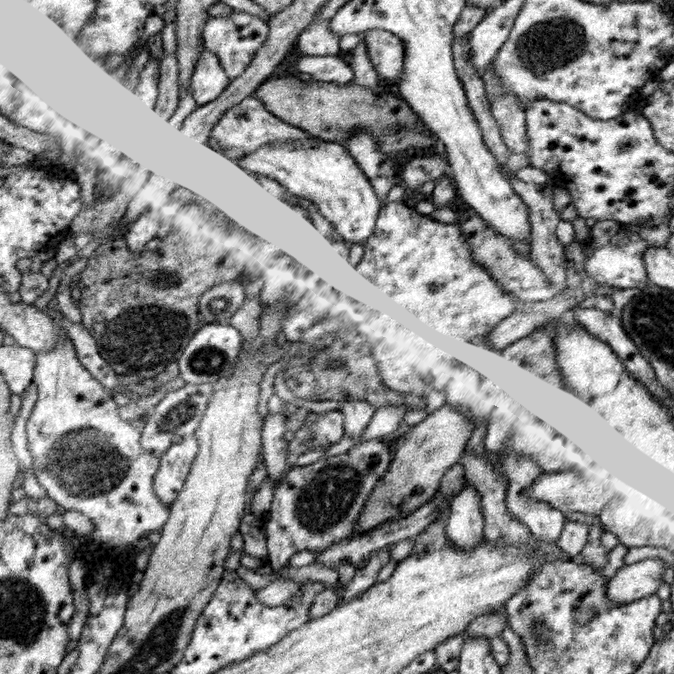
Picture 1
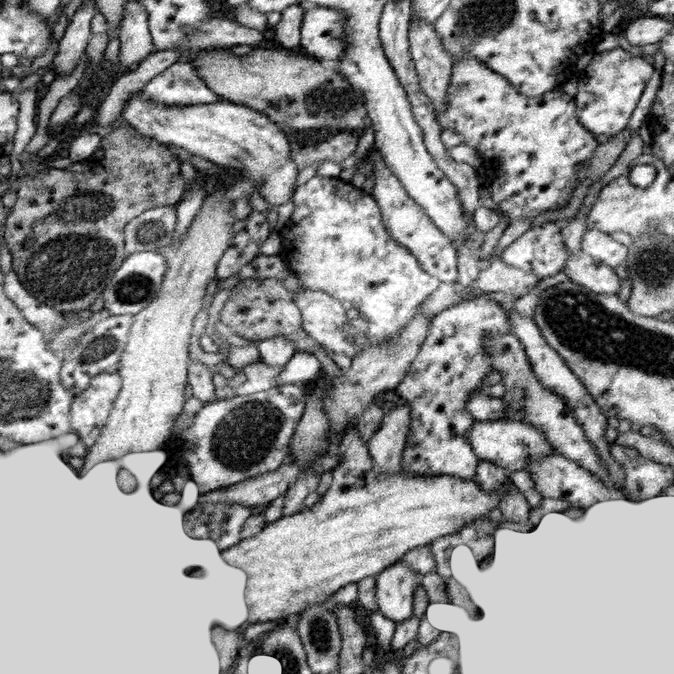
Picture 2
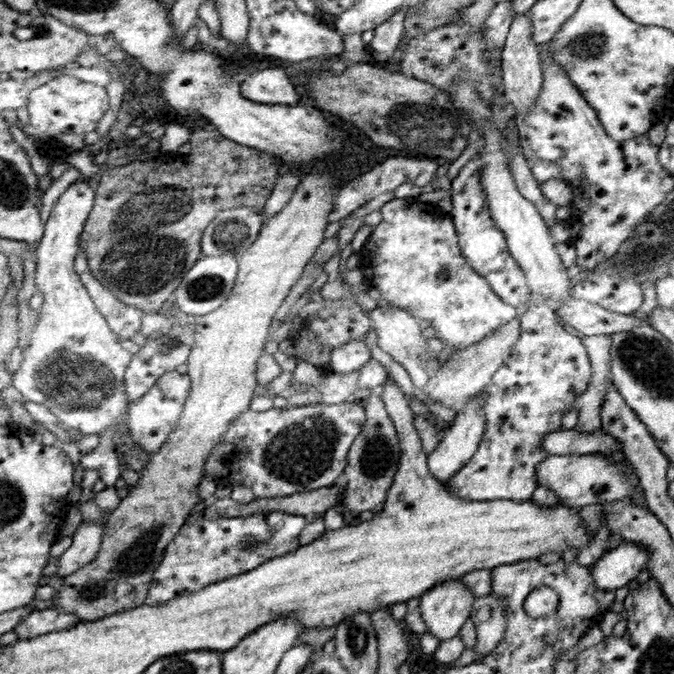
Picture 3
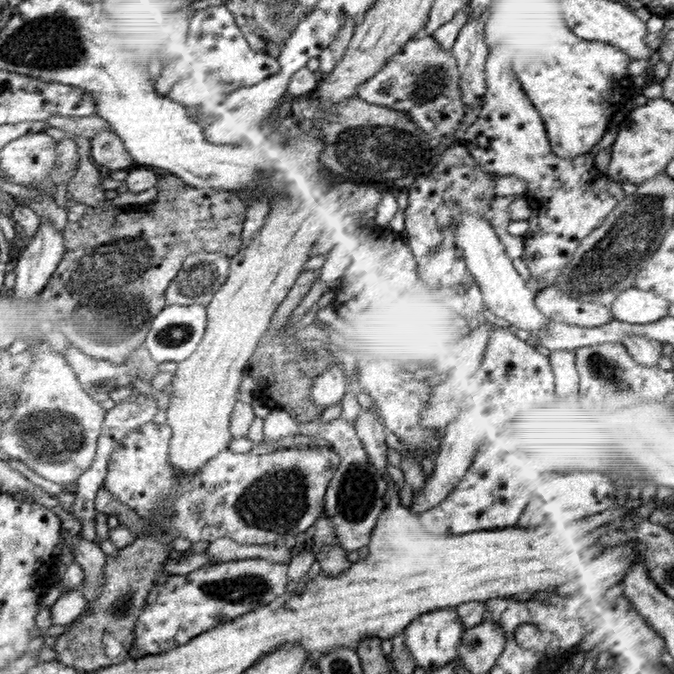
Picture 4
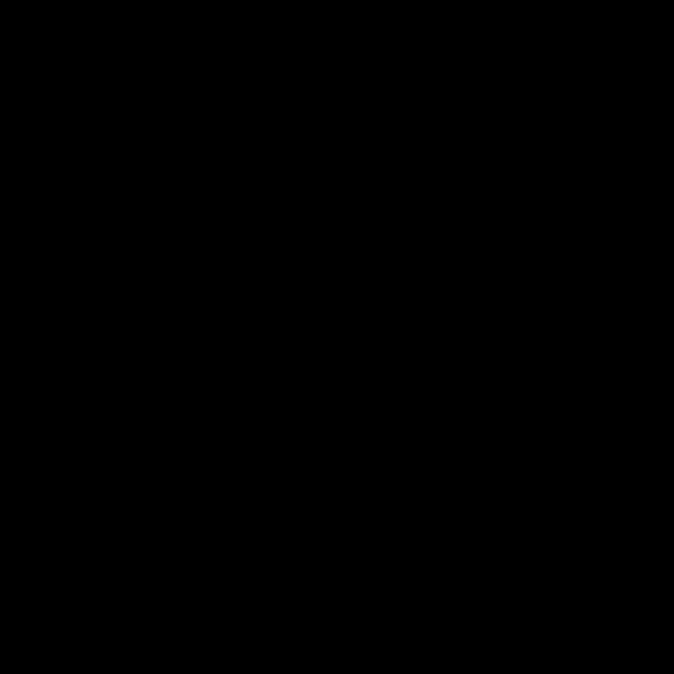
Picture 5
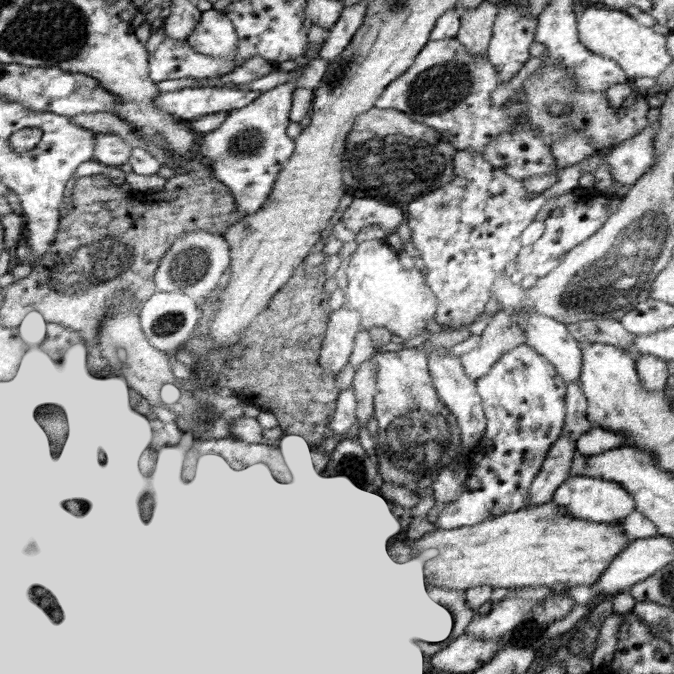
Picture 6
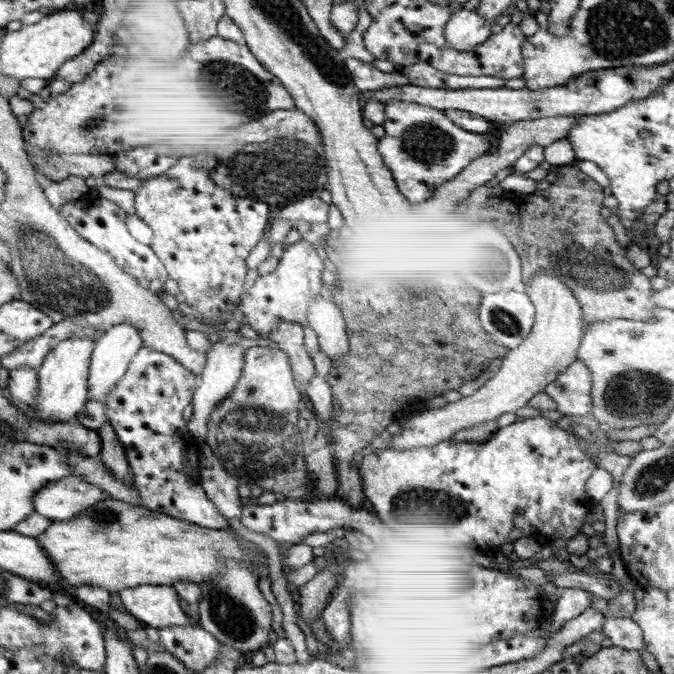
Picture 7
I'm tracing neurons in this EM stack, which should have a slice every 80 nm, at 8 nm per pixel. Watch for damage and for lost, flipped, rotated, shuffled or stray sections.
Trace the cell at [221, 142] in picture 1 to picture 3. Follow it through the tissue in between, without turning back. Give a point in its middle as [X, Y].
[271, 85]

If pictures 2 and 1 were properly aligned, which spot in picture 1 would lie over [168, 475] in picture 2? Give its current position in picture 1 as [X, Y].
[244, 549]

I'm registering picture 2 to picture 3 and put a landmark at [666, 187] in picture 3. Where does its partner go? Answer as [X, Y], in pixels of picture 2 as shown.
[580, 144]

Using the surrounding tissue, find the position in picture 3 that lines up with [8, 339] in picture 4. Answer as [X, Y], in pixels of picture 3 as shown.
[37, 281]

